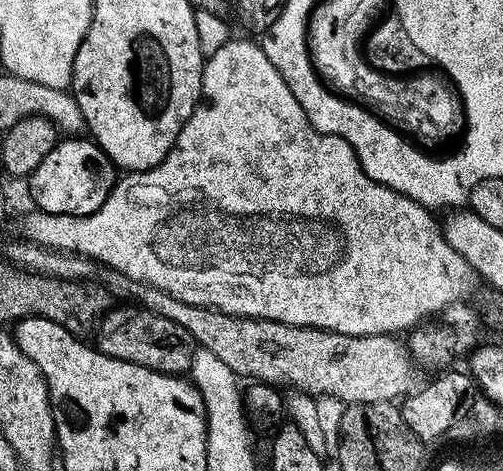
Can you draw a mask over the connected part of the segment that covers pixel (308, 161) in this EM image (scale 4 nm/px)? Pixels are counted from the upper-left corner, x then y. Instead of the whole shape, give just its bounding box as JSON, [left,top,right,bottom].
[24,38,479,335]

